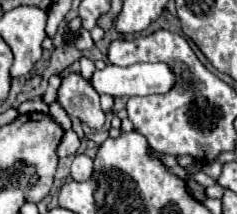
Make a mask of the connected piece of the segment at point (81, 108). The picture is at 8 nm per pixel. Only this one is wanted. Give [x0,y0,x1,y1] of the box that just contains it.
[59,73,105,129]

